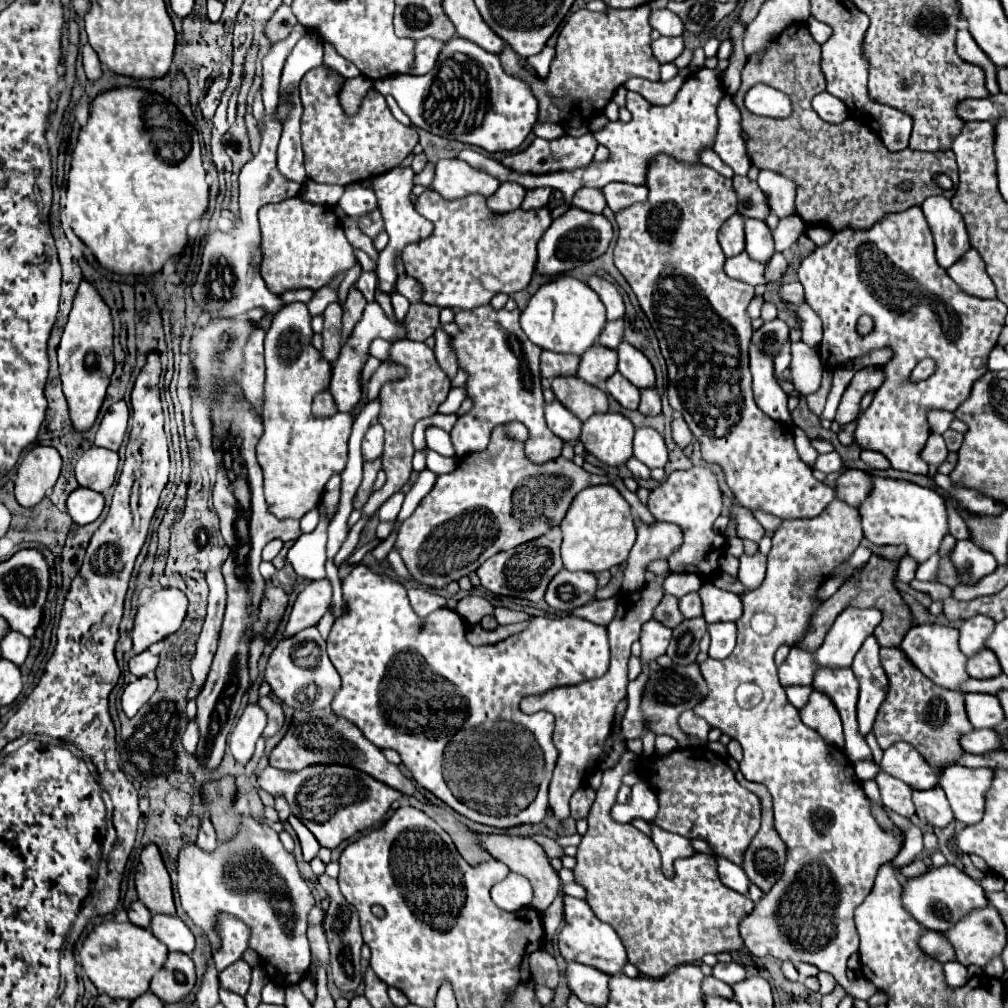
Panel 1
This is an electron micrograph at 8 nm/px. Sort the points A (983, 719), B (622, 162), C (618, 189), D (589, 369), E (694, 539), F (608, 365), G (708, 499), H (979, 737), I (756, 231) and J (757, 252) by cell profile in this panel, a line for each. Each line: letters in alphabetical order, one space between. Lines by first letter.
A
B
C
D F
E G
H
I J

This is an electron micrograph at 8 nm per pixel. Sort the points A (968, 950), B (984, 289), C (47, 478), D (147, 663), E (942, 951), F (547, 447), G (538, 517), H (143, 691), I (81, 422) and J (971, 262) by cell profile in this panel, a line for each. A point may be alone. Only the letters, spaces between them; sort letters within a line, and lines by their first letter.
A
B J
C
D
E
F
G
H
I

